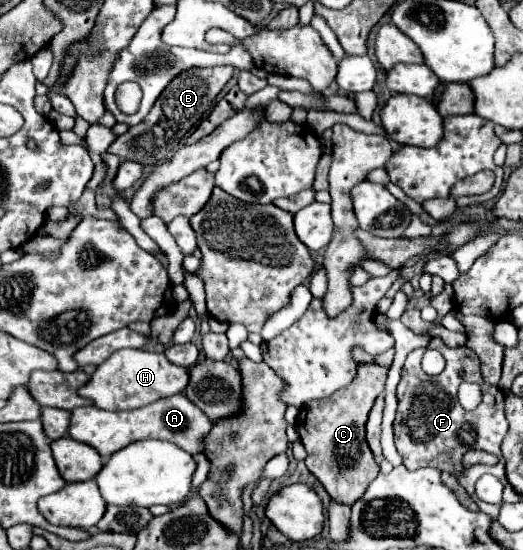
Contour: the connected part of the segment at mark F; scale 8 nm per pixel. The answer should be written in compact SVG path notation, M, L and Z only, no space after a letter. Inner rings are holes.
M434 337L430 341L430 349L438 349L446 359L446 369L438 377L430 377L422 371L422 355L424 349L414 349L402 367L402 379L398 383L398 411L394 419L394 437L396 437L396 449L404 459L406 469L422 469L422 467L436 467L440 471L448 471L452 475L458 475L460 485L466 489L466 493L474 499L474 483L480 475L492 473L502 483L506 483L504 473L504 461L500 455L500 443L506 435L506 419L504 419L504 393L498 387L490 387L482 381L480 375L480 361L478 355L468 347L450 349L442 343L442 339ZM460 369L464 369L464 375L460 377ZM464 381L478 383L482 387L482 403L474 411L466 411L458 401L458 387ZM468 449L482 449L486 453L494 453L500 457L500 463L494 467L476 465L464 471L462 475L462 455Z

